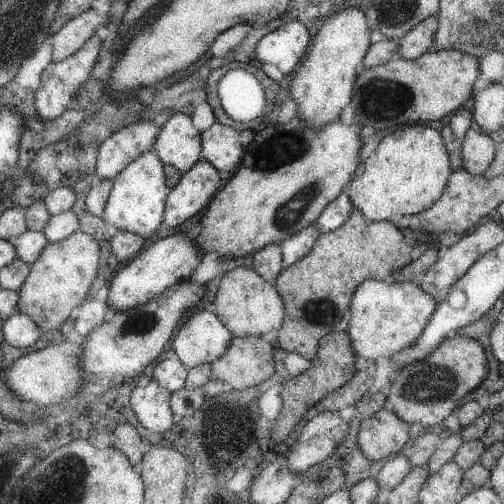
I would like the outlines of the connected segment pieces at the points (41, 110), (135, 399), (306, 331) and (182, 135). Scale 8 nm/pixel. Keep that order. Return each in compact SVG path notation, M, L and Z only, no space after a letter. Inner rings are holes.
M93 33L85 40L83 46L77 52L74 52L71 56L63 60L55 61L45 66L39 76L39 85L33 94L35 114L39 120L53 120L53 118L65 112L67 107L74 104L76 91L79 87L85 86L85 82L91 74L100 48L101 40L99 40L97 34Z
M151 379L146 386L133 388L133 392L129 394L129 406L136 421L145 430L153 430L159 434L171 428L175 416L169 410L170 396L170 392Z
M353 209L347 220L317 237L311 250L287 268L282 268L273 282L285 314L277 329L277 347L311 360L317 343L345 316L351 296L365 279L381 280L409 264L411 247L403 241L401 231L389 221L367 221Z
M173 113L164 119L151 150L164 164L165 184L171 190L182 173L200 160L200 132L191 124L190 116Z

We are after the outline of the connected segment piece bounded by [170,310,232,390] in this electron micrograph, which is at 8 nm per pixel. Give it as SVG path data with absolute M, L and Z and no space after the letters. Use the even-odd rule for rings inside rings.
M205 310L195 312L187 320L183 320L179 330L173 336L170 348L175 352L179 362L188 368L184 380L184 387L187 390L200 387L211 379L210 362L213 362L225 352L227 345L232 339L229 330L221 324L217 316Z

